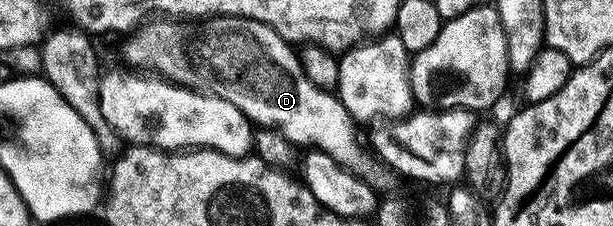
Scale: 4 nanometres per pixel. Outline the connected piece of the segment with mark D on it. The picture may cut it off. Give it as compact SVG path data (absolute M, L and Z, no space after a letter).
M210 16L204 21L205 40L197 44L196 64L189 53L189 39L192 38L193 32L185 25L188 23L178 22L173 18L158 20L161 20L158 24L142 23L129 36L134 35L125 48L125 56L134 64L134 69L150 68L153 71L150 73L178 86L188 86L231 102L231 106L239 109L254 125L282 132L295 146L309 144L305 146L325 152L336 164L348 168L354 176L362 177L374 190L382 190L381 188L387 187L395 179L394 173L388 167L377 168L378 161L375 156L373 161L372 154L361 149L361 144L357 141L358 125L343 106L343 102L334 93L319 90L309 81L307 74L301 69L300 55L291 47L290 41L284 40L274 28L246 16Z

